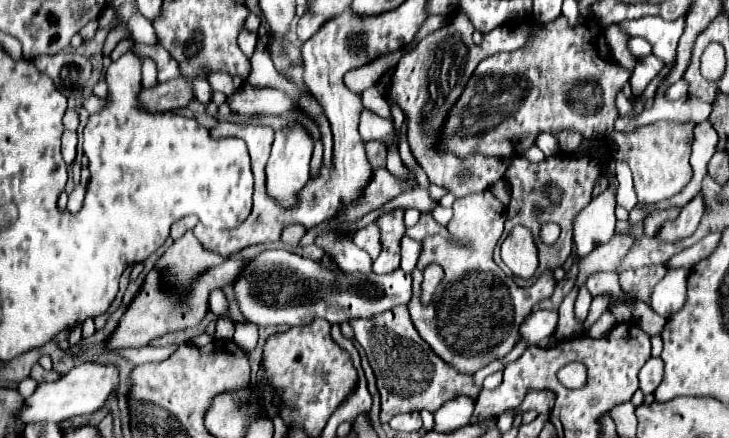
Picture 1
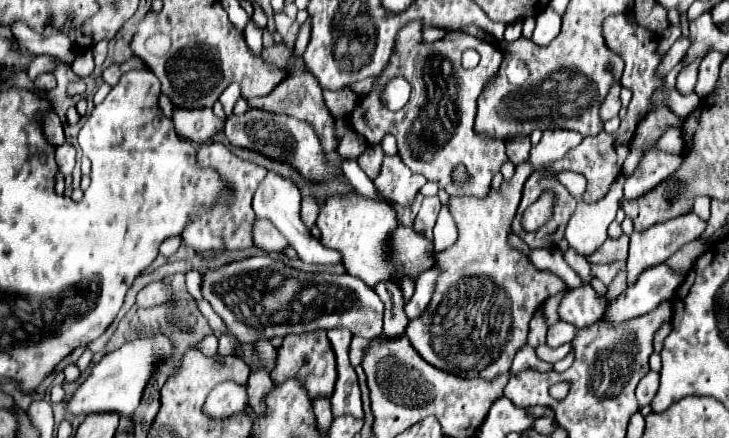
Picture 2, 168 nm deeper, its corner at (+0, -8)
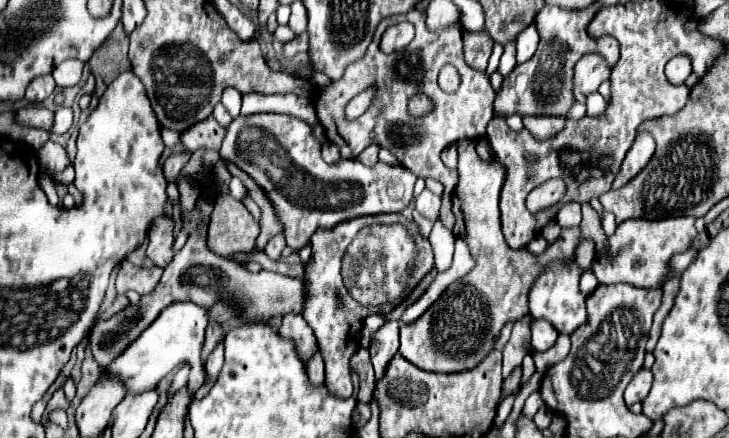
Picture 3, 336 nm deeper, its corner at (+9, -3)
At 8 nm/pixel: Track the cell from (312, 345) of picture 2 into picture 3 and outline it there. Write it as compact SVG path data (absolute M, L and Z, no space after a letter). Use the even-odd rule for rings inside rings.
M288 313L284 315L282 327L280 327L280 335L282 337L292 337L298 345L298 353L304 361L308 361L314 351L316 351L316 337L312 333L312 329L308 327L308 323L304 321L304 317L300 313Z

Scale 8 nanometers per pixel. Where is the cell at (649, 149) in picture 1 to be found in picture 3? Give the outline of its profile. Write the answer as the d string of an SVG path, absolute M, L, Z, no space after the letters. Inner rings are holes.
M648 131L638 133L634 145L630 147L630 151L628 151L628 155L626 155L626 159L624 159L624 163L620 167L620 173L616 175L616 179L612 183L612 189L620 189L632 177L636 177L644 169L644 165L650 161L650 157L654 155L654 147L656 147L654 137Z

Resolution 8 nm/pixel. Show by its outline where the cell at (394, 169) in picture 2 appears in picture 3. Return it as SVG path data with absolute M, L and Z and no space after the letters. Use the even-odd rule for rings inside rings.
M258 113L250 117L238 115L226 131L220 157L224 161L234 163L238 169L248 173L266 193L268 201L274 207L278 221L282 223L282 231L286 235L286 243L292 249L302 249L310 243L310 237L318 229L332 229L340 221L348 221L362 215L378 215L378 213L398 213L406 209L412 201L412 191L416 183L416 175L404 167L376 163L374 167L362 165L358 159L346 159L334 165L328 165L320 155L320 145L312 137L312 129L298 117L280 115L280 113Z

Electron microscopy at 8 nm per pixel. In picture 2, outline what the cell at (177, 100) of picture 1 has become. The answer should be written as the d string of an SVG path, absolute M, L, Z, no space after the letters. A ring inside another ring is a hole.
M211 108L205 110L177 110L173 114L175 126L179 126L179 136L195 140L195 142L205 142L213 138L215 132L223 128L223 120L217 118Z

